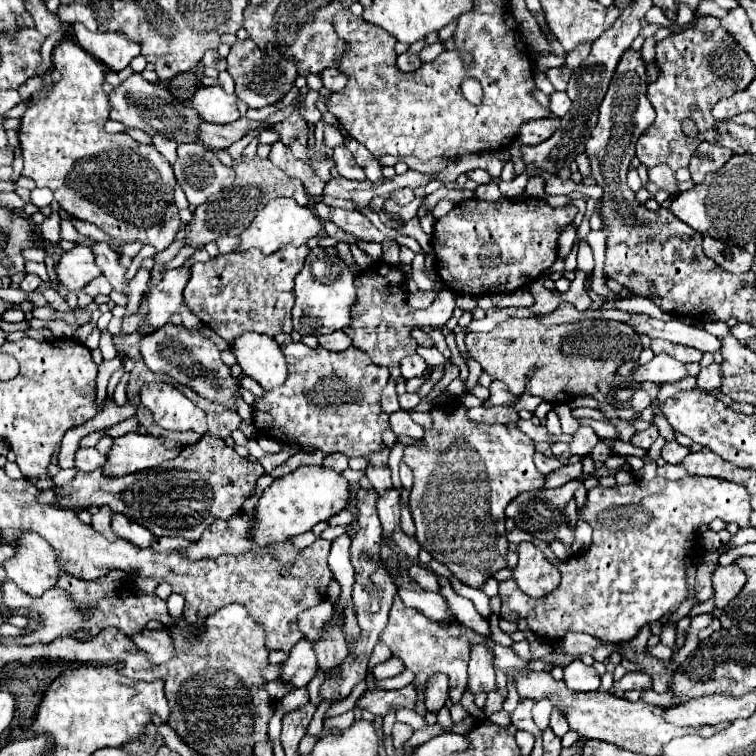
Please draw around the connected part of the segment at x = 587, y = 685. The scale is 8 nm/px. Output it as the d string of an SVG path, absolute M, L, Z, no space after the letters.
M575 660L565 668L565 678L563 680L565 680L567 688L571 688L575 692L591 692L591 690L599 688L597 670L593 666L583 664L581 660Z

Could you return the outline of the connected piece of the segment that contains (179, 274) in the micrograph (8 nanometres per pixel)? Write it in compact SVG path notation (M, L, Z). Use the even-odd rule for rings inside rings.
M179 266L163 274L163 280L147 290L149 302L149 320L155 328L161 328L169 322L173 314L180 314L183 325L188 329L202 328L203 323L183 302L183 288L191 276L189 266Z

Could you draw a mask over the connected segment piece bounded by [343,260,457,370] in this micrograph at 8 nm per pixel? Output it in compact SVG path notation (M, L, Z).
M383 260L373 262L369 268L355 274L355 288L357 288L357 300L351 310L351 324L343 330L351 340L355 348L361 348L371 356L371 360L377 366L397 368L401 358L407 354L413 354L417 348L415 338L411 336L411 330L415 326L443 326L455 308L455 292L445 288L441 290L441 296L435 300L435 304L427 310L415 310L407 306L407 276L399 266L391 266Z

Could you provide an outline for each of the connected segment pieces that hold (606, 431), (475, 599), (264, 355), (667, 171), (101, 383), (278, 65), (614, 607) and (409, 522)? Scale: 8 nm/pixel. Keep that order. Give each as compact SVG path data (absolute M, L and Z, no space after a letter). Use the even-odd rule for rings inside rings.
M579 418L579 424L581 426L591 426L601 440L617 438L617 430L611 422L601 422L601 420L593 420L593 418Z
M451 575L449 578L451 586L461 594L461 596L465 596L465 598L469 598L473 604L475 604L475 608L477 608L477 612L483 616L483 618L489 618L491 616L491 610L489 610L489 598L481 592L481 590L475 590L475 588L469 588L469 586L463 586L459 580L454 575Z
M243 332L229 344L231 354L245 376L257 380L265 390L281 386L287 378L287 362L273 338L255 332Z
M663 164L649 168L649 180L651 180L651 182L655 182L659 190L665 190L665 192L669 192L669 194L679 192L679 190L677 190L675 172L673 172L671 168L663 166Z
M113 358L113 360L103 360L99 364L99 376L97 376L97 396L99 396L99 406L103 404L105 396L107 396L107 382L111 378L111 374L121 366L121 358Z
M251 38L243 42L235 42L231 46L231 54L227 56L227 72L235 80L235 92L237 96L249 106L249 108L263 108L273 102L277 102L283 94L287 94L293 88L293 82L297 78L295 64L287 58L283 58L277 50L259 50Z
M657 476L651 482L635 480L627 486L615 486L615 488L595 486L587 492L587 500L579 514L593 528L593 542L587 552L571 556L571 560L561 562L559 558L555 558L548 544L539 542L540 549L559 568L563 576L561 586L553 594L533 600L525 596L523 590L519 590L513 578L499 582L499 596L503 600L501 618L507 618L509 622L525 618L529 628L539 638L545 636L549 642L563 640L567 632L585 632L601 642L629 642L639 634L639 630L645 624L659 620L667 612L675 612L679 604L687 600L683 558L689 556L693 550L697 526L709 524L713 518L735 522L739 524L739 528L751 526L749 524L751 504L747 490L739 484L705 476L685 476L675 482Z
M407 506L401 508L401 530L409 536L415 536L415 526L413 526L413 518L411 518L411 512Z

